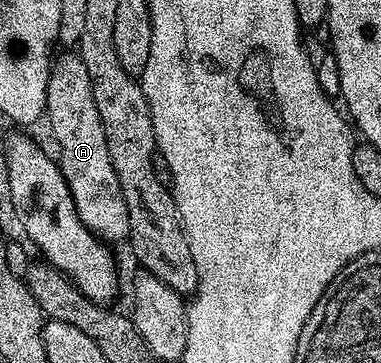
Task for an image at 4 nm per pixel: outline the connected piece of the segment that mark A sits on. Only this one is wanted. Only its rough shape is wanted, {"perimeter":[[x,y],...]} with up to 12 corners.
{"perimeter":[[52,61],[45,99],[80,220],[115,244],[129,215],[91,74]]}

